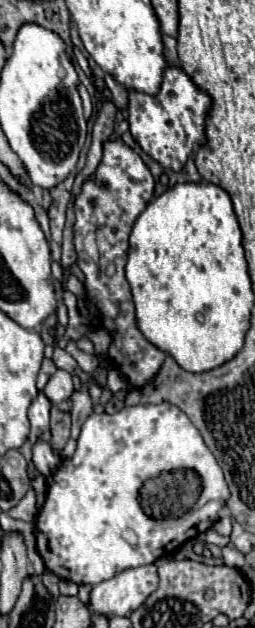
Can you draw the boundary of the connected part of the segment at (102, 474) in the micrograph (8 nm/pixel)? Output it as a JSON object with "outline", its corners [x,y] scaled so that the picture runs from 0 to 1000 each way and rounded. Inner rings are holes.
{"outline":[[[541,643],[486,646],[455,659],[361,659],[322,678],[290,726],[243,732],[196,764],[173,806],[157,809],[141,828],[141,873],[173,901],[227,920],[376,933],[455,917],[486,904],[596,898],[620,889],[675,882],[675,876],[714,869],[729,860],[808,847],[855,825],[855,812],[886,803],[894,790],[902,783],[847,729],[808,713],[776,682],[682,643]],[[659,745],[769,745],[769,752],[800,758],[800,783],[784,783],[784,796],[722,822],[580,828],[549,796],[533,796],[533,783],[549,783],[549,771],[580,764],[580,758],[612,758],[612,752],[659,752]]]}

